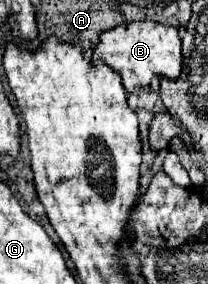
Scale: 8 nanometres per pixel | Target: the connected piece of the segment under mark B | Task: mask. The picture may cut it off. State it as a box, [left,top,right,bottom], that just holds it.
[93,21,181,93]

